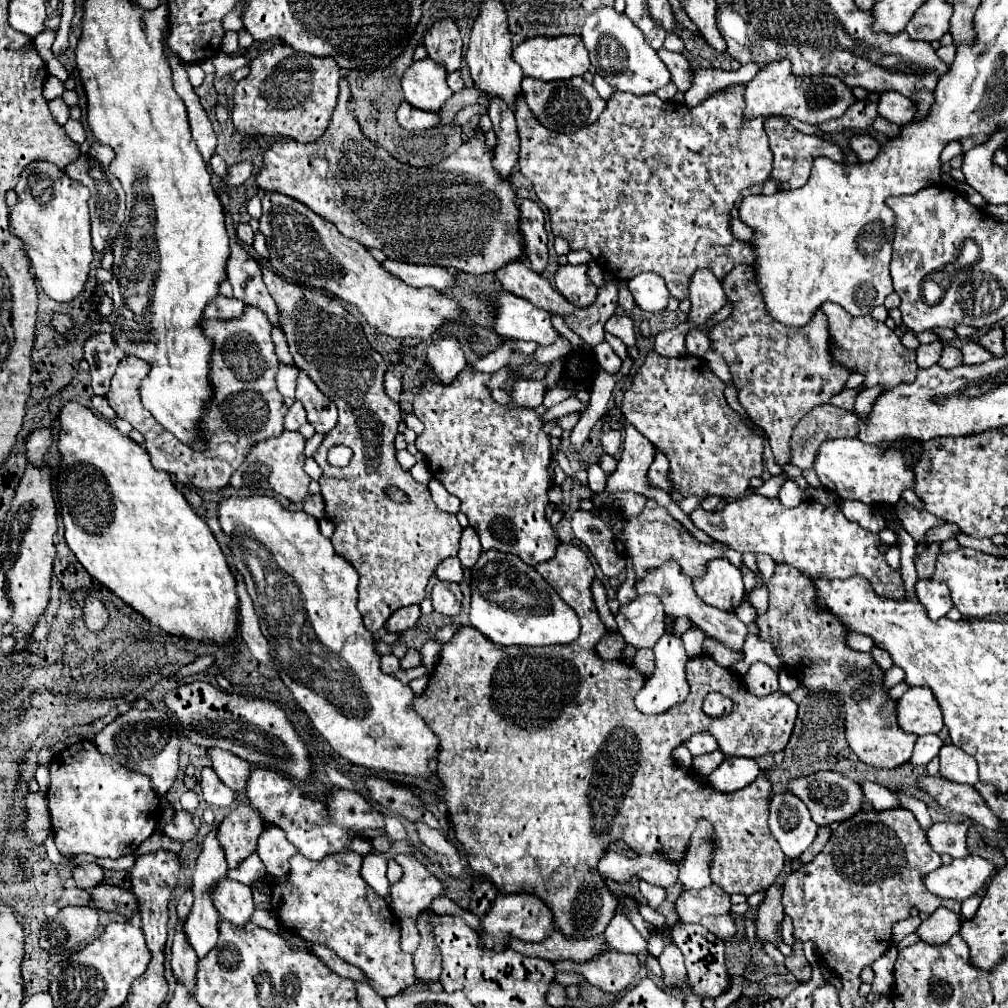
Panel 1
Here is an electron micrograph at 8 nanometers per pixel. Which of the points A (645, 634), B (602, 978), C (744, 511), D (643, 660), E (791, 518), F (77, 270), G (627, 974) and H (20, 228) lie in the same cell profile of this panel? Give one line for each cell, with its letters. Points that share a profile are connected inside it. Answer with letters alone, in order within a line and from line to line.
A
B G
C E
D
F H

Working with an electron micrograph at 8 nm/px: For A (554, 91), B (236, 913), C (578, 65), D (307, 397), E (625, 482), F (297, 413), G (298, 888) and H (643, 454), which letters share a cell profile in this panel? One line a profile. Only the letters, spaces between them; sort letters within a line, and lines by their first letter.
A
B
C
D
E H
F
G

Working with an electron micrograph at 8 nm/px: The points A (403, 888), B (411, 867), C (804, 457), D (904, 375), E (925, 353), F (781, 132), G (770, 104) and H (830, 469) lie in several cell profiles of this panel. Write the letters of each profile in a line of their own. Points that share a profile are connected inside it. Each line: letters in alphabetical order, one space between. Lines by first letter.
A B
C
D
E
F
G
H

